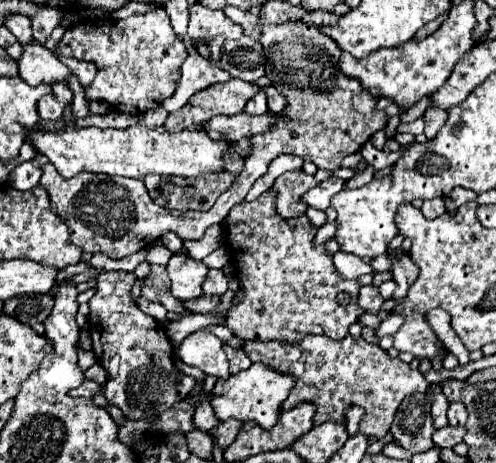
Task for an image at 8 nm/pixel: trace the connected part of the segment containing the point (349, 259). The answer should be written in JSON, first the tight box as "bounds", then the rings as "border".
{"bounds":[333,252,365,280],"border":[[[337,252],[337,254],[333,256],[333,260],[335,260],[335,268],[341,272],[343,278],[351,280],[351,278],[355,278],[355,276],[363,276],[363,264],[365,264],[365,262],[363,262],[361,258],[351,256],[351,254],[347,254],[347,252]]]}

